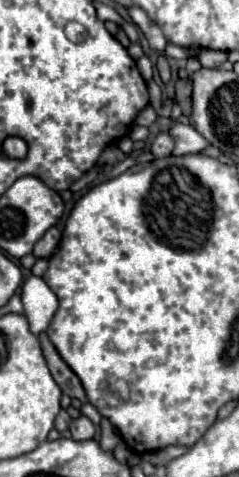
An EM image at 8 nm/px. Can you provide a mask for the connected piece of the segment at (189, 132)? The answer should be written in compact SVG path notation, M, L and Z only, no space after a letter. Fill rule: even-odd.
M174 122L168 130L168 134L174 138L174 156L184 156L184 154L196 154L202 152L208 142L206 138L202 138L190 124L182 124L182 122Z

